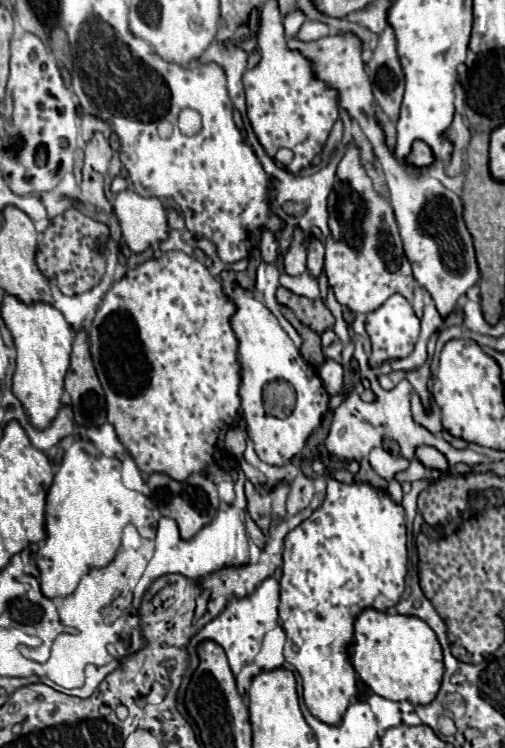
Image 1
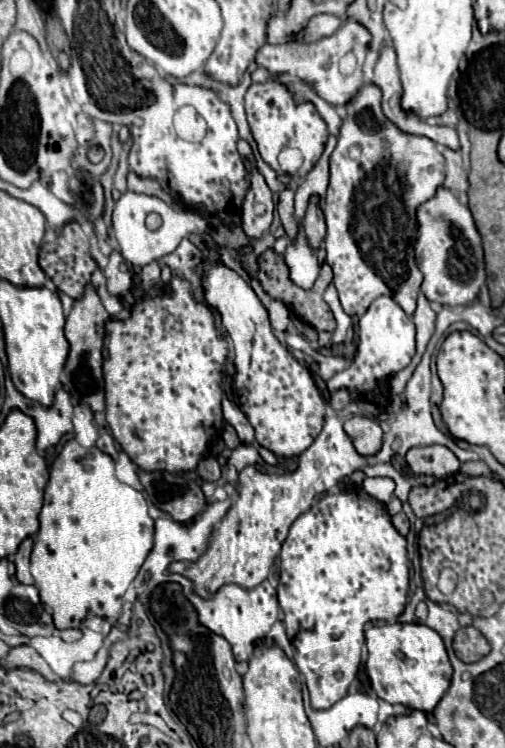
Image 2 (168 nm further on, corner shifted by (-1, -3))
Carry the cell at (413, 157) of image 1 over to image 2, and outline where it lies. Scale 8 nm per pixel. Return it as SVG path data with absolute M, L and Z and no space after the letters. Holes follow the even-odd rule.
M367 82L363 84L357 94L347 102L347 116L343 118L341 122L341 130L339 130L339 136L337 136L337 146L331 154L331 160L329 160L329 188L327 188L327 194L325 194L325 223L326 223L326 236L325 236L325 250L327 250L327 262L329 266L333 268L333 284L339 292L339 300L341 300L341 306L343 310L349 314L349 316L361 316L365 314L365 310L369 308L369 304L379 298L379 296L391 296L407 316L413 316L415 312L415 306L417 306L417 296L419 296L419 288L421 288L421 282L423 282L423 274L421 270L417 268L417 262L415 262L415 242L417 242L417 208L427 202L429 198L435 196L437 188L443 184L445 180L445 158L441 154L441 150L437 148L437 144L427 138L427 136L415 136L415 134L405 134L401 132L389 118L385 118L383 110L381 110L381 90Z

